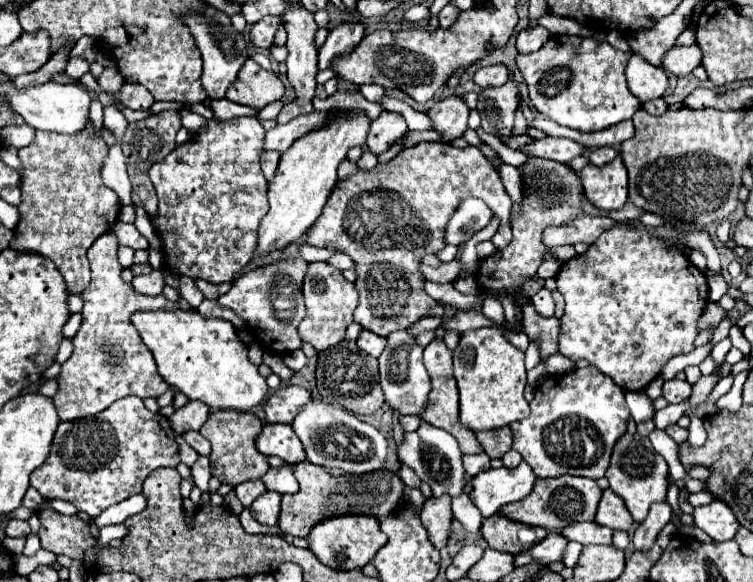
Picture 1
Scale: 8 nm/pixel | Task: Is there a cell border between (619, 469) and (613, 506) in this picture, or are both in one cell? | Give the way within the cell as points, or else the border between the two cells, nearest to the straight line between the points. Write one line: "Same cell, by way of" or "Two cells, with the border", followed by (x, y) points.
Two cells, with the border (610, 487), (624, 501), (625, 507), (628, 508), (635, 522)

